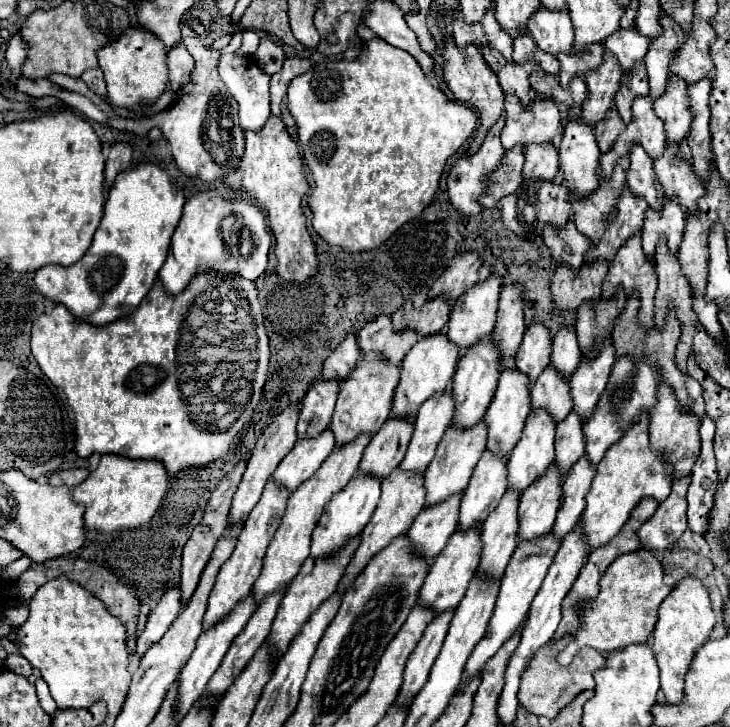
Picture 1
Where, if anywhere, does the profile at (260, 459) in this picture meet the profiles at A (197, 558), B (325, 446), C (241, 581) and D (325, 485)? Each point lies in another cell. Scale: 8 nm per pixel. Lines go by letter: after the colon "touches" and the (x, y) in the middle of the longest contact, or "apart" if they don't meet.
A: touches (235, 491)
B: touches (284, 457)
C: touches (258, 500)
D: apart

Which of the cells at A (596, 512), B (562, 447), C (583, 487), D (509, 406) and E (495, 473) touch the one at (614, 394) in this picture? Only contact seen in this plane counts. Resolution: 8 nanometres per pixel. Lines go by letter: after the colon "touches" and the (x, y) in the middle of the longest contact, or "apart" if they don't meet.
A: touches (622, 436)
B: touches (584, 438)
C: touches (590, 461)
D: apart
E: apart

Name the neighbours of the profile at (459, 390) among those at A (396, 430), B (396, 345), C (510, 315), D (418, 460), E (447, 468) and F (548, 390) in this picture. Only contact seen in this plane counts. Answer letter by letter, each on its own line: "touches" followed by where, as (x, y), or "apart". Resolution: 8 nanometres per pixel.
A: apart
B: apart
C: touches (499, 351)
D: touches (454, 403)
E: touches (468, 426)
F: apart

